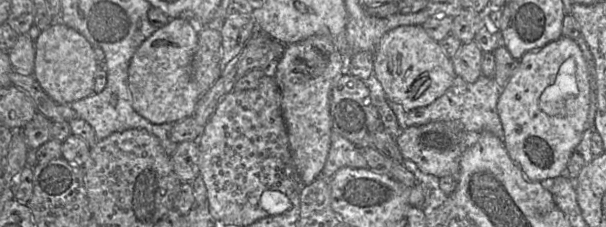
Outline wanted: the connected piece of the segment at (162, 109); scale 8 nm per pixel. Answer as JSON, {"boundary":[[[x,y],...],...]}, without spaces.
{"boundary":[[[173,18],[147,38],[132,56],[128,72],[128,86],[134,110],[153,124],[175,123],[193,116],[201,97],[192,77],[192,60],[198,48],[197,33],[203,25],[196,25],[187,18]]]}

